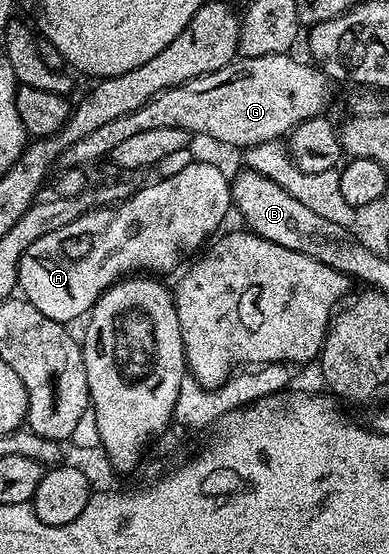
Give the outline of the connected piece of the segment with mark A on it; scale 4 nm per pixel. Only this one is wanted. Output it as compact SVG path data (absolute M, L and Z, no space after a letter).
M188 160L177 174L160 178L153 186L140 186L132 197L115 205L91 210L73 223L35 240L21 256L19 293L34 304L42 316L72 324L75 318L83 319L114 283L141 272L172 270L187 254L195 255L221 229L219 226L223 224L228 210L230 212L230 178L214 162Z

